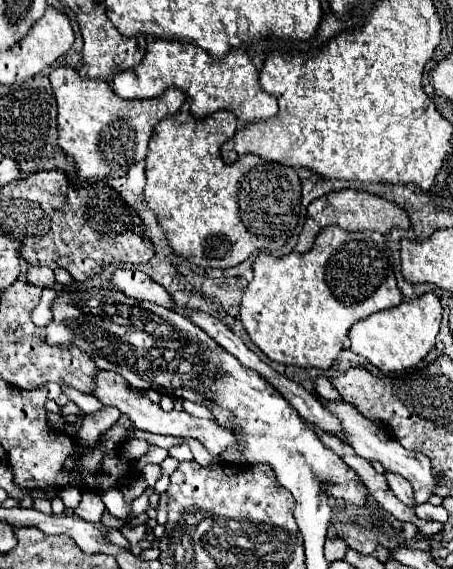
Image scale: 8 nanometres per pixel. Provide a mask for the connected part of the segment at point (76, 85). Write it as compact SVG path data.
M56 68L50 84L58 102L58 146L76 162L78 180L104 180L126 176L130 166L148 154L148 140L154 126L176 114L186 96L178 88L170 88L160 98L122 100L108 82L82 78L74 68Z

